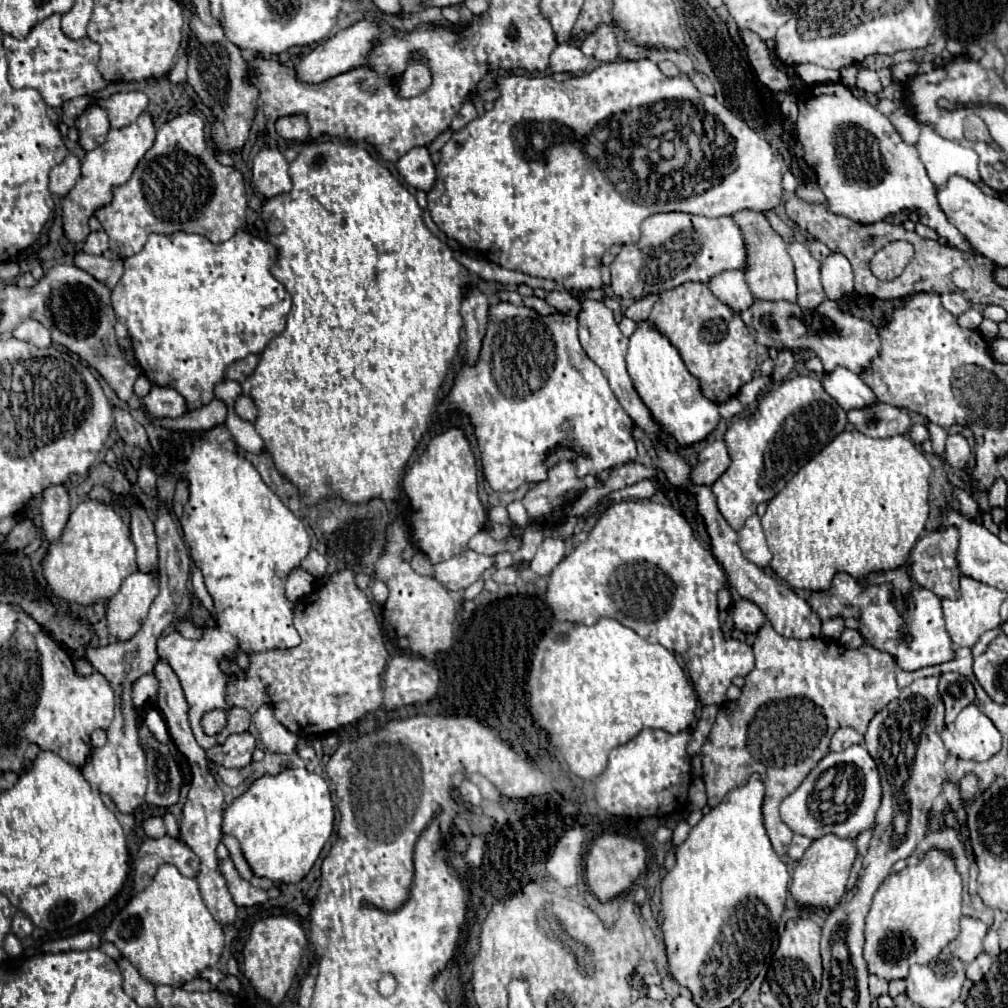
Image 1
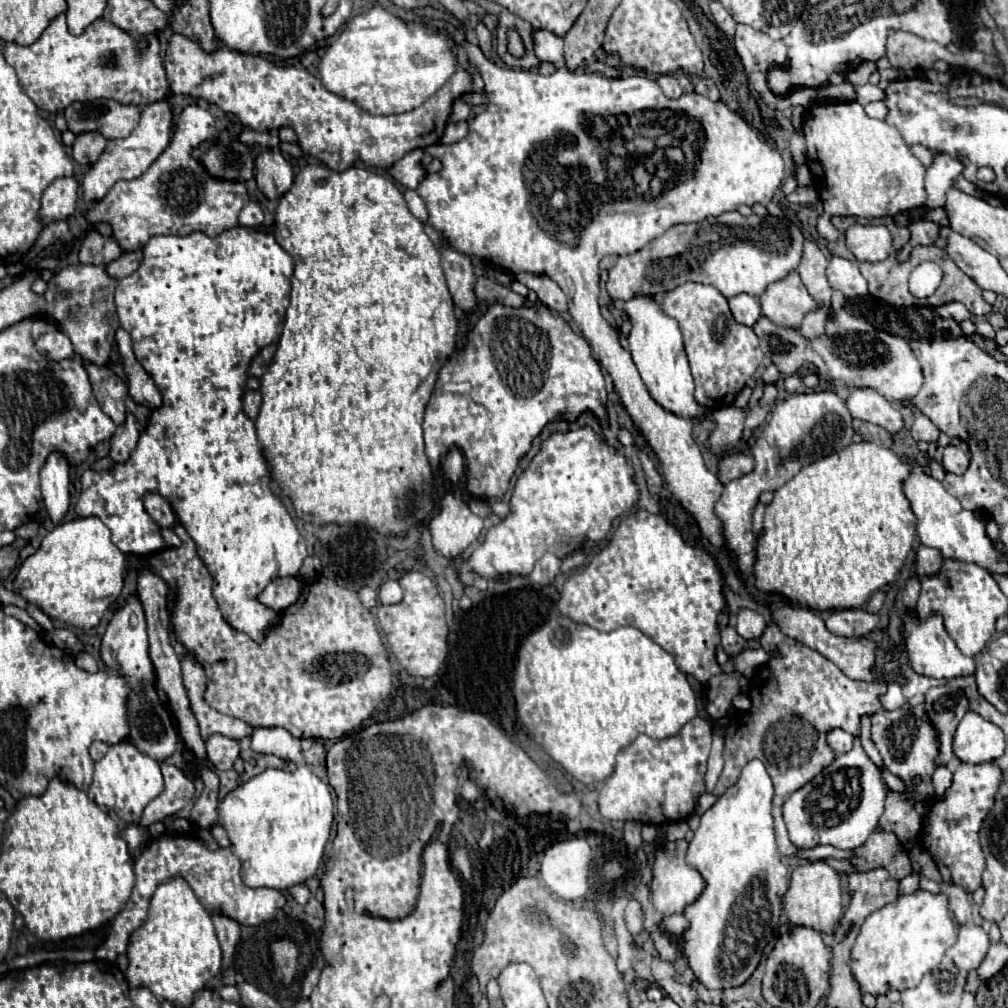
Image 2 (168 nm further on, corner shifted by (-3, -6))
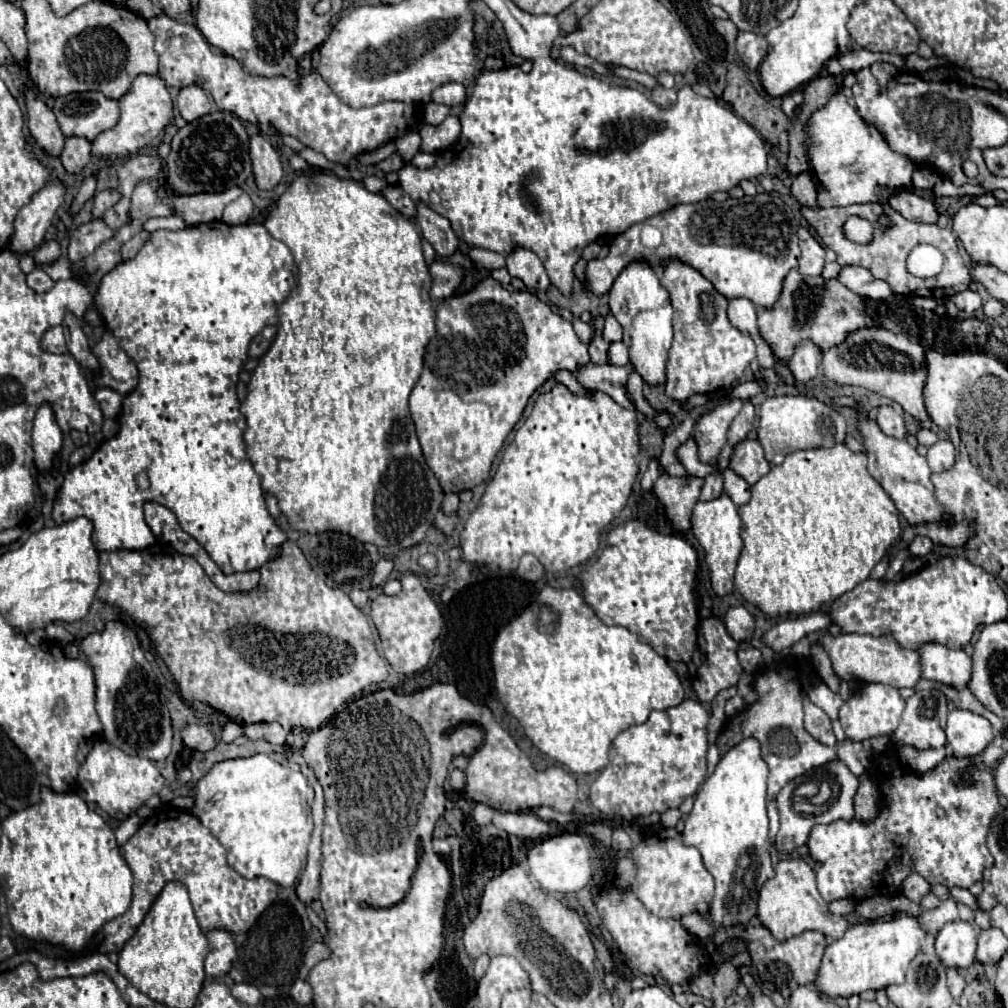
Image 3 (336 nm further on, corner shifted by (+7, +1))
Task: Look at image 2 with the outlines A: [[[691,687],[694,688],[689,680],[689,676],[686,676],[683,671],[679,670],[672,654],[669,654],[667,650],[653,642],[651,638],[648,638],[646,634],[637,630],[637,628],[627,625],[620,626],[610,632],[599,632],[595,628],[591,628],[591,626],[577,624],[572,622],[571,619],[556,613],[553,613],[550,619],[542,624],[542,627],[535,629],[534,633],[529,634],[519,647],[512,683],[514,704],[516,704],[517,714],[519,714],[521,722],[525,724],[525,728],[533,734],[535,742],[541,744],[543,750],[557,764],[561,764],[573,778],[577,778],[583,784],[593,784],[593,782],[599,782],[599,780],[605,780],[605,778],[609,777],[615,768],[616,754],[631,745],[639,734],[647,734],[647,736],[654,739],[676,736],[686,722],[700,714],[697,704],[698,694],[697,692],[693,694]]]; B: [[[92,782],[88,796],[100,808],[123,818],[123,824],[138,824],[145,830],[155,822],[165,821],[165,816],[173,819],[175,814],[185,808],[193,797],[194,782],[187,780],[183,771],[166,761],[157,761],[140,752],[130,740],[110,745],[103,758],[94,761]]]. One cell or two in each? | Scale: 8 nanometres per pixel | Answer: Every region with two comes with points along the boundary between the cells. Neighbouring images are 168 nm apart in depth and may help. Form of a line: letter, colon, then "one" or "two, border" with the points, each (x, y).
A: one
B: two, border (160, 761), (159, 768), (163, 786), (161, 791), (144, 808), (138, 821), (139, 824)

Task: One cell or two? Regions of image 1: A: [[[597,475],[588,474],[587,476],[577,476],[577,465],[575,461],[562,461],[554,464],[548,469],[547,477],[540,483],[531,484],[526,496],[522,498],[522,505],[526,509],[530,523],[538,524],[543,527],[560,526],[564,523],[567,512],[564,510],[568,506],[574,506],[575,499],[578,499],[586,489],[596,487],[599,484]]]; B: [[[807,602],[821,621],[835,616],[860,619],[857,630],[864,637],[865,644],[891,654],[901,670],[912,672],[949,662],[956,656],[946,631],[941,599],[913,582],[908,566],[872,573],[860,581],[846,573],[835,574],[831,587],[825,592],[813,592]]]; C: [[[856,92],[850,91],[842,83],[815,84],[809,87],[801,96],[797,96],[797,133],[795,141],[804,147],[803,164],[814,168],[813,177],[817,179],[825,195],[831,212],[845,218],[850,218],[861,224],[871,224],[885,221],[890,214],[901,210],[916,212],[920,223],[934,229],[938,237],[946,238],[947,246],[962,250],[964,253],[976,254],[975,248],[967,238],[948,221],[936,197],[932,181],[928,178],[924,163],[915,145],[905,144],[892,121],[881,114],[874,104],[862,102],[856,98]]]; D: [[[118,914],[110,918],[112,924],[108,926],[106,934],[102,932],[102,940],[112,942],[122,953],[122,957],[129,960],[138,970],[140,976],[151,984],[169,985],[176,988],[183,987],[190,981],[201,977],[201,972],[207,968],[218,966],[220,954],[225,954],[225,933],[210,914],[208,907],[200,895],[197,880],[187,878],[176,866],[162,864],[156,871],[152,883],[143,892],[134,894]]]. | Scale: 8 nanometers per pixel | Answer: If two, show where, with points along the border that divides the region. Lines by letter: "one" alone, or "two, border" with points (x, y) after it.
A: one
B: one
C: one
D: one

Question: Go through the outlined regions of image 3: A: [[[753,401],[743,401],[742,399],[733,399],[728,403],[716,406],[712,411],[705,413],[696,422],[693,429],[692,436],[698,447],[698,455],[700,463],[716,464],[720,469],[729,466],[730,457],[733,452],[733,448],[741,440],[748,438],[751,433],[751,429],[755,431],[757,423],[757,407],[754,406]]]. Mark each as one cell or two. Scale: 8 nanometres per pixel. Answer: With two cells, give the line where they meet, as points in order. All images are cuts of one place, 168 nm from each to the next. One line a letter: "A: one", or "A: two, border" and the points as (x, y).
A: two, border (744, 402), (730, 422), (727, 441), (719, 452), (716, 464)

